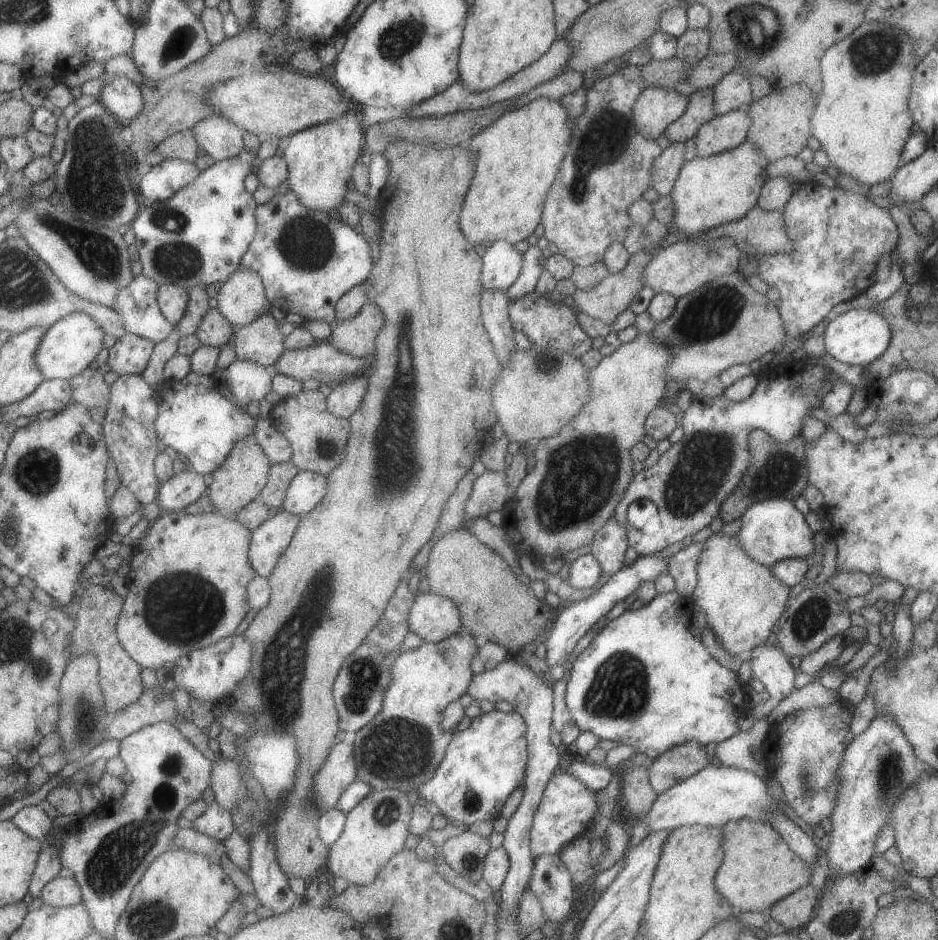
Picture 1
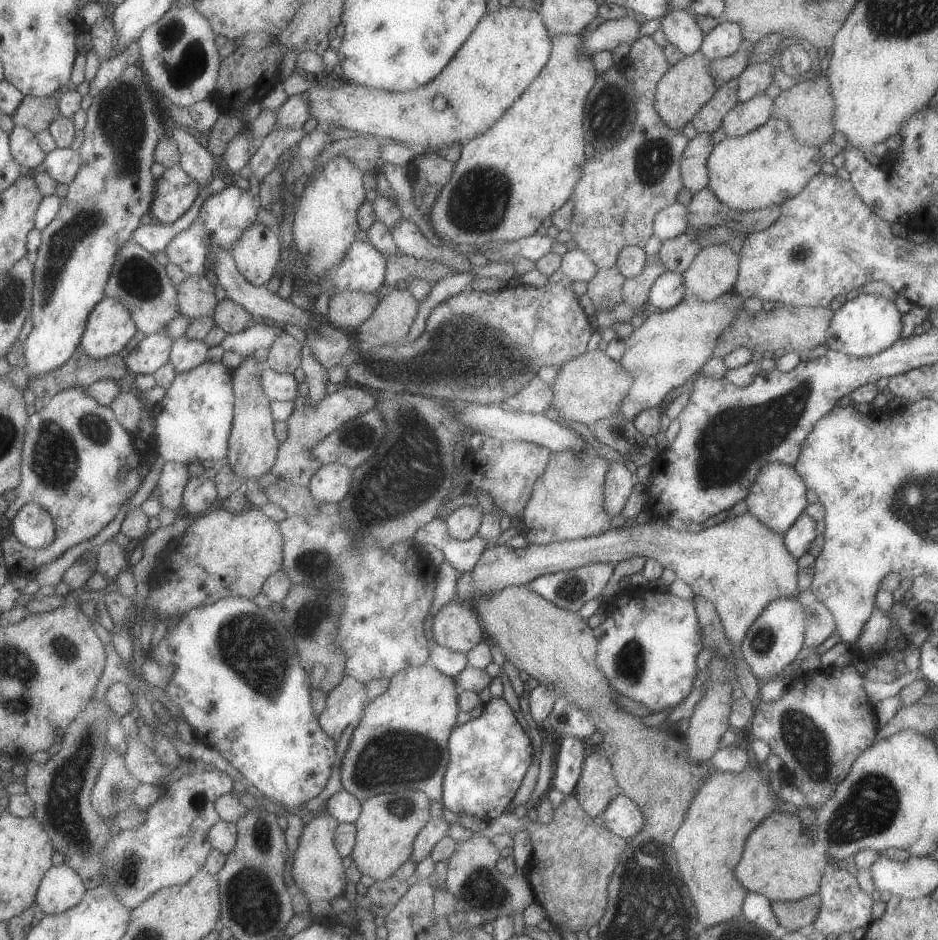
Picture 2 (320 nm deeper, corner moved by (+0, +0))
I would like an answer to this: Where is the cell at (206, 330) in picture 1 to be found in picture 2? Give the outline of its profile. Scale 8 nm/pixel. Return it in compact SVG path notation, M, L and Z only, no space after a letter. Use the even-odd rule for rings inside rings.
M233 299L220 300L213 318L228 334L240 333L253 326L256 318L242 305Z

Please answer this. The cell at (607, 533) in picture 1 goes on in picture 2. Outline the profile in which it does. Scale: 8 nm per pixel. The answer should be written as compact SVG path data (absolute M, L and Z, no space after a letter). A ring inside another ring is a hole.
M608 460L607 462L609 468L604 487L604 508L607 509L608 515L613 517L620 514L633 485L638 480L633 473L627 471L624 464Z

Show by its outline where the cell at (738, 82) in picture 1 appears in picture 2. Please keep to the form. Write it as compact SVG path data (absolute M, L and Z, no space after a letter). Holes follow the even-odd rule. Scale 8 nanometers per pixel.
M772 61L747 65L738 76L738 102L760 95L769 84L774 84L773 67Z

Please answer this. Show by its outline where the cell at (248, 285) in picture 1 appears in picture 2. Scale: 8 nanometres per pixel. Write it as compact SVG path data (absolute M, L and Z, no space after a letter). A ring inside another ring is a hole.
M256 222L243 232L232 248L239 270L245 278L258 287L267 285L281 262L283 244L277 231Z

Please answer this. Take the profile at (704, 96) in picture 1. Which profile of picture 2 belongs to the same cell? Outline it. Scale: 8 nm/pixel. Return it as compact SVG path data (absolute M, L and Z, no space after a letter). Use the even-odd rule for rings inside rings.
M738 77L722 82L713 96L692 116L690 123L697 132L711 133L722 126L722 118L738 103Z

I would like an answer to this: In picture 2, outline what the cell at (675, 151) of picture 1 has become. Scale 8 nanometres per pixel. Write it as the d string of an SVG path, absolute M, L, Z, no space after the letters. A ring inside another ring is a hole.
M697 133L682 152L679 170L683 186L691 193L708 186L706 158L713 148L710 133Z

